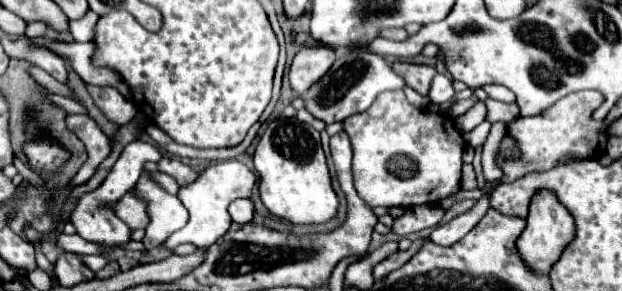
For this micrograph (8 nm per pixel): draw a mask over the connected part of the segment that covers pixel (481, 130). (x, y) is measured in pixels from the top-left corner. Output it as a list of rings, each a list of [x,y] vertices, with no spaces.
[[[487,120],[483,121],[483,123],[479,124],[475,129],[470,132],[464,133],[463,138],[467,145],[472,147],[482,146],[489,134],[491,128],[491,123]]]

